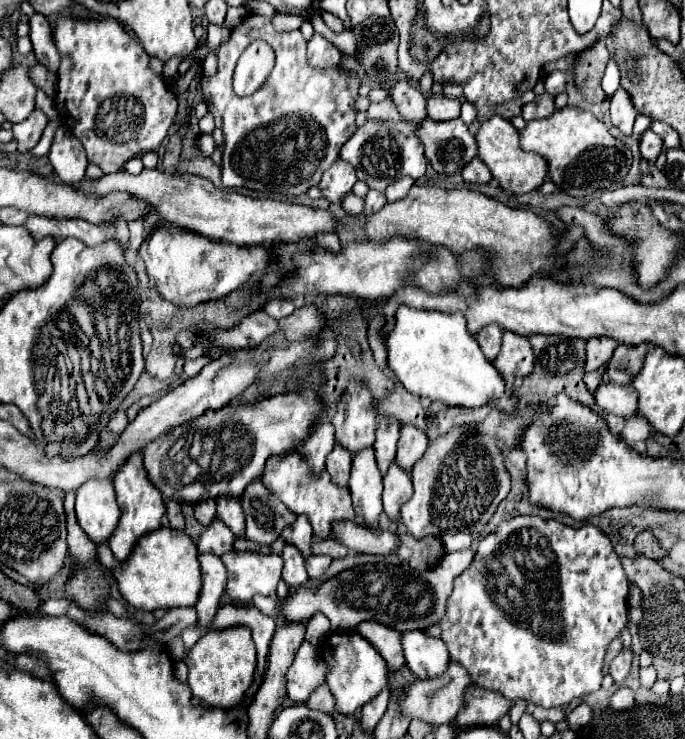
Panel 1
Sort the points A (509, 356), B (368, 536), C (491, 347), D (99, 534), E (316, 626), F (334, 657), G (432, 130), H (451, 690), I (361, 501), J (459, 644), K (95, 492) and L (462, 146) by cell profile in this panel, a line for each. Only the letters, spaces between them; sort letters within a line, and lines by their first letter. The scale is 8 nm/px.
A
B
C
D K
E
F
G L
H
I
J

